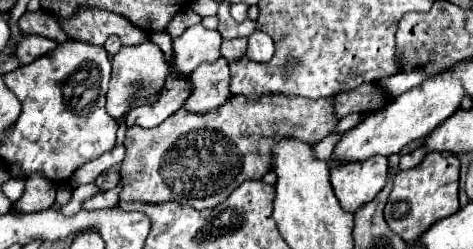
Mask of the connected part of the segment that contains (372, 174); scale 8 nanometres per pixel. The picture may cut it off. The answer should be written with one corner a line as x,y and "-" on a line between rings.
374,155
364,163
340,163
340,167
332,167
330,183
334,187
334,195
338,197
342,209
354,213
360,205
372,201
386,183
386,171
388,171
388,159
384,159
382,155

